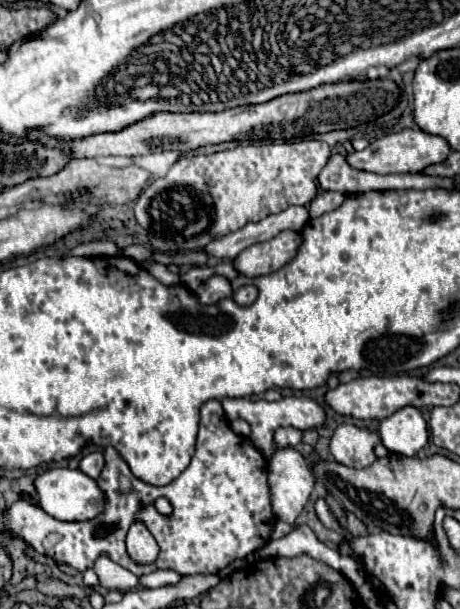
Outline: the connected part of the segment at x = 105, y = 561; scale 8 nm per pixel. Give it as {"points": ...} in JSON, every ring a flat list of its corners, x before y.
{"points":[[100,555,96,559,94,571,104,589,116,589,116,591,124,593,124,591,138,587,138,577,132,575,130,571,126,571,124,567,118,567,118,563,114,563,108,555]]}

